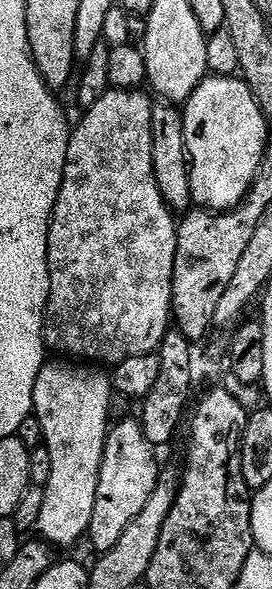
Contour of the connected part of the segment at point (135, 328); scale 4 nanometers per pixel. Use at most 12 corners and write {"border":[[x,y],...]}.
{"border":[[155,103],[71,129],[47,351],[119,366],[172,326]]}

